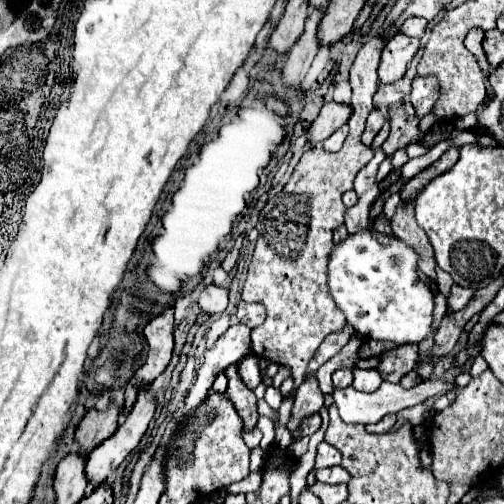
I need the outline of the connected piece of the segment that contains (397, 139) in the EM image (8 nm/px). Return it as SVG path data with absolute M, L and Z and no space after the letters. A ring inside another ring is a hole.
M404 101L398 109L392 109L388 113L388 119L390 119L392 129L390 129L388 139L382 143L382 151L386 155L392 155L394 151L404 149L406 145L422 139L422 131L418 129L420 119L408 101Z

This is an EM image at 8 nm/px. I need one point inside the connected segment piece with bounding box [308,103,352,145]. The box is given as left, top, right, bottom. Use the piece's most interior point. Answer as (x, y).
(332, 116)

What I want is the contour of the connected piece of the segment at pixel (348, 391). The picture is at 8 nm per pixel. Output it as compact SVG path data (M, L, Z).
M426 379L426 381L422 381L420 385L416 385L412 389L404 389L400 383L386 383L384 381L374 393L358 393L358 391L354 391L354 387L336 389L334 391L334 403L336 403L340 419L344 423L362 423L362 425L368 425L368 423L378 423L388 413L398 413L398 411L402 411L406 407L418 405L418 403L426 401L428 397L446 395L452 389L454 389L454 383L448 383L448 381L442 381L442 379L432 379L432 381Z

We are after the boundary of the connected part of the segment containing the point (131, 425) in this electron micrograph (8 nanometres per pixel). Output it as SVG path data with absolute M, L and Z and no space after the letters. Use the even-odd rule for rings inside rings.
M150 387L140 389L140 391L138 391L138 399L136 399L136 403L132 405L132 411L126 415L124 423L116 429L116 433L114 433L112 437L108 437L104 443L100 443L96 449L90 451L88 463L86 463L86 475L88 475L88 481L90 481L92 485L102 485L102 483L106 483L108 475L110 475L114 469L118 469L118 465L136 449L136 445L140 443L142 435L144 435L146 429L148 429L150 419L154 417L154 411L156 411L156 399L154 399L154 395L150 393Z

